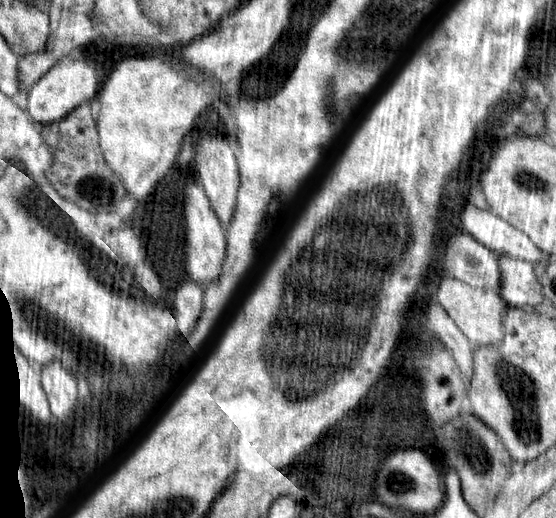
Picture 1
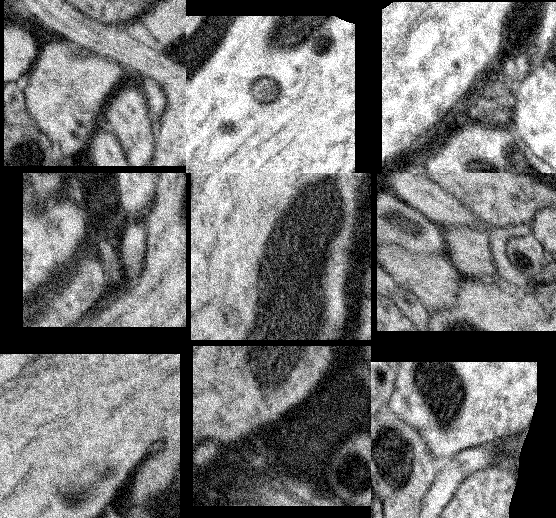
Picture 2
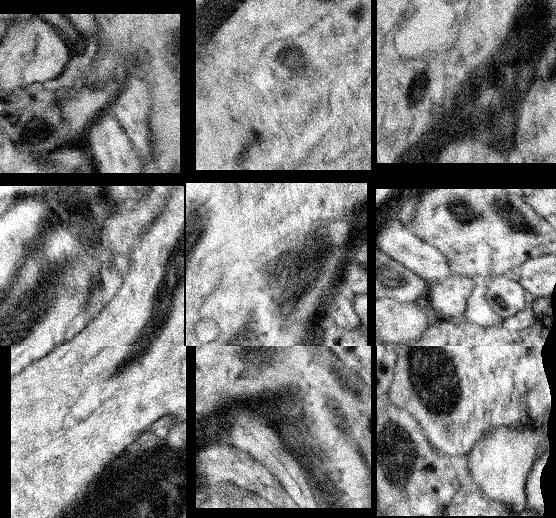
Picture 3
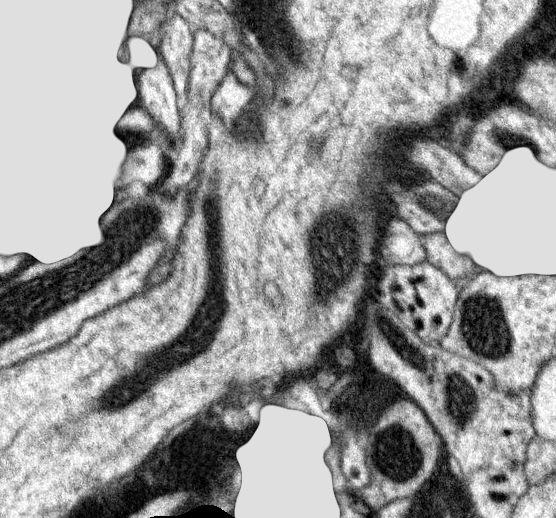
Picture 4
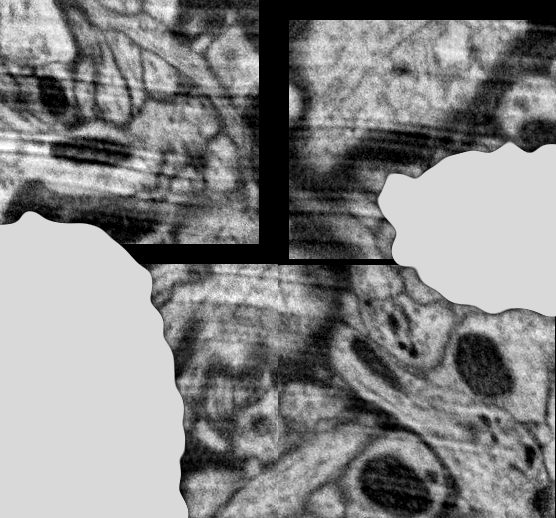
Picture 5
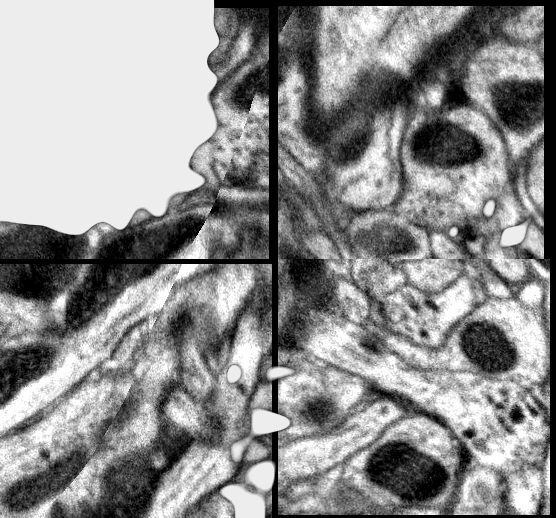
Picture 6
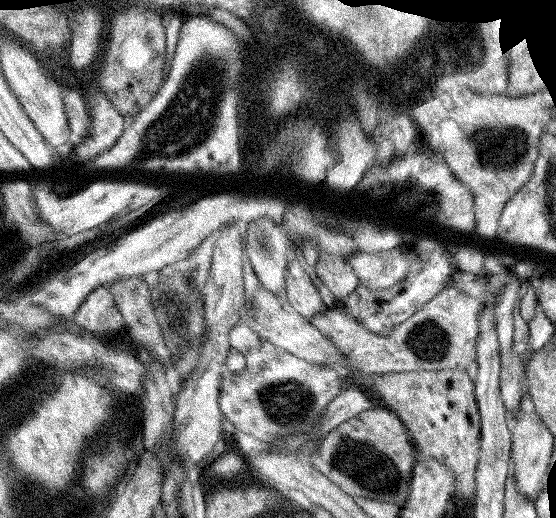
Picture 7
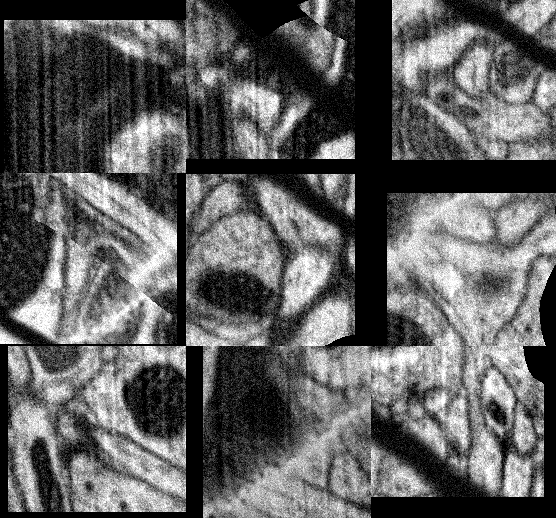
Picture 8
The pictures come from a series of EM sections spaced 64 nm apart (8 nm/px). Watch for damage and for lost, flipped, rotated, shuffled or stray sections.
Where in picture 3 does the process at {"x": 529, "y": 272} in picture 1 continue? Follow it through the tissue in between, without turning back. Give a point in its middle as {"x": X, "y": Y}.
{"x": 449, "y": 293}

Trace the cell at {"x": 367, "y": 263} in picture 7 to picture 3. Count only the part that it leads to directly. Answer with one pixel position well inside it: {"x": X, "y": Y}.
{"x": 397, "y": 321}

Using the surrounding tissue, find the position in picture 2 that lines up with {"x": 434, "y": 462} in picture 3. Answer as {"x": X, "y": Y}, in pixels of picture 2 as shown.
{"x": 437, "y": 457}

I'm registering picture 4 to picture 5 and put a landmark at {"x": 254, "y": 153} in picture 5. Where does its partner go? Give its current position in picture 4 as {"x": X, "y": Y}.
{"x": 287, "y": 130}

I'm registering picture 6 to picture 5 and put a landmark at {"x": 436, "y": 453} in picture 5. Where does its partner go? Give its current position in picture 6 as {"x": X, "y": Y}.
{"x": 442, "y": 429}

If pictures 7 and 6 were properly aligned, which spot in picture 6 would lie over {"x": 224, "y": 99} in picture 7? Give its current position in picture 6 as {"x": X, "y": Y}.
{"x": 305, "y": 50}

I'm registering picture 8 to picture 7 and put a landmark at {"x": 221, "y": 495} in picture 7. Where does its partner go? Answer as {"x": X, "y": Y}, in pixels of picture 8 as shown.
{"x": 95, "y": 498}

